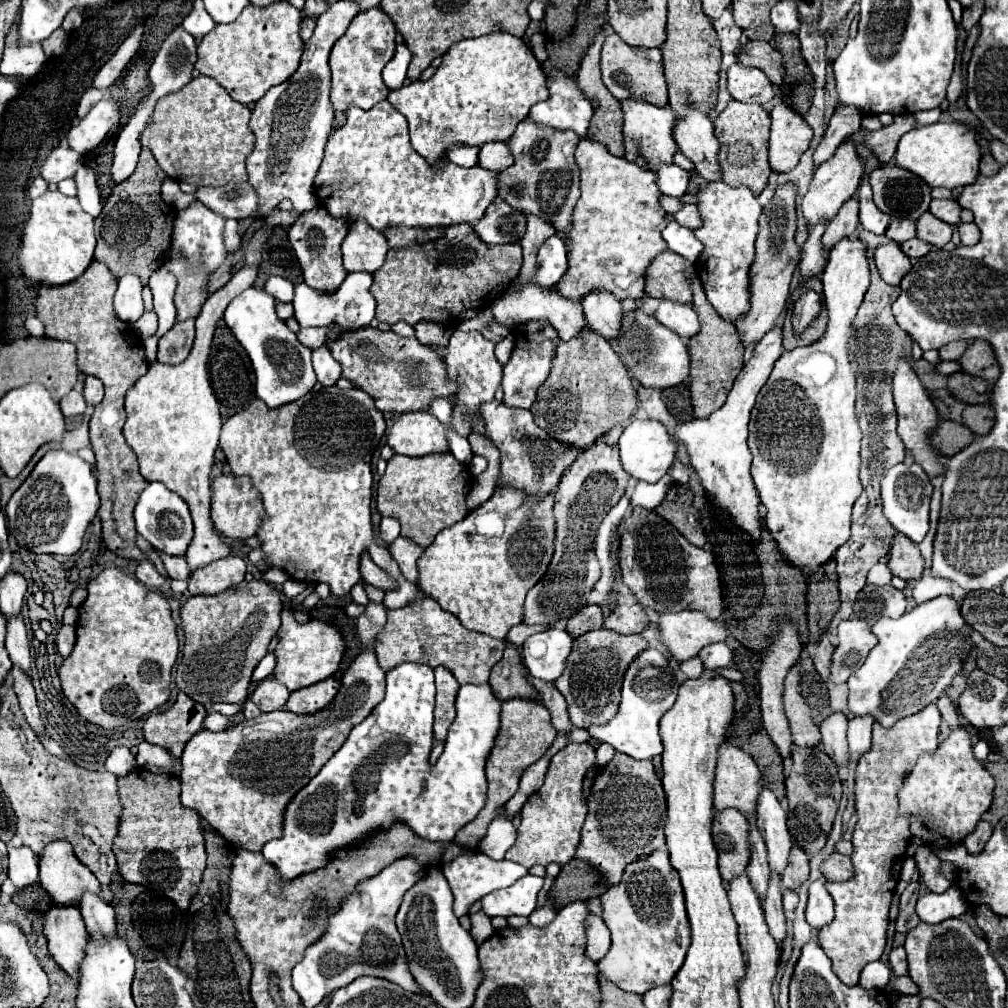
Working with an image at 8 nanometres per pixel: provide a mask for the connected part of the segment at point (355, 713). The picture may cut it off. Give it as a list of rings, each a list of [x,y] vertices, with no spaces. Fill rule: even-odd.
[[[368,602],[364,614],[356,618],[356,636],[360,642],[360,652],[344,670],[340,690],[326,708],[314,714],[294,714],[288,710],[278,710],[270,714],[260,714],[254,720],[244,720],[222,732],[210,732],[206,728],[196,732],[182,752],[182,804],[186,808],[196,810],[228,842],[238,842],[252,852],[258,852],[268,840],[282,836],[282,814],[286,804],[290,802],[290,796],[294,796],[304,784],[312,780],[312,776],[346,742],[350,730],[360,724],[362,718],[366,718],[384,696],[384,670],[380,668],[374,656],[374,640],[376,634],[384,628],[384,624],[386,606],[380,602]]]

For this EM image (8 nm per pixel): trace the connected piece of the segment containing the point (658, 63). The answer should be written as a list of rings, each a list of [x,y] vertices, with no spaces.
[[[610,32],[602,46],[602,58],[600,58],[600,72],[604,86],[618,98],[634,98],[634,100],[646,100],[656,106],[668,104],[668,92],[662,72],[662,52],[658,48],[638,48],[622,42],[622,38],[616,32]]]

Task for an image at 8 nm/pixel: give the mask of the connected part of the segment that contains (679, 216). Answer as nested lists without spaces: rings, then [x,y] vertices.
[[[682,204],[682,208],[676,210],[672,216],[680,226],[686,226],[686,228],[692,228],[692,230],[702,224],[702,220],[698,216],[698,208],[694,204]]]

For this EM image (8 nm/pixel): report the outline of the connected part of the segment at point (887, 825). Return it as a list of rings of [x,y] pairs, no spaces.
[[[928,704],[918,714],[898,720],[892,728],[874,724],[872,748],[858,762],[854,786],[858,822],[852,832],[854,852],[850,856],[854,874],[846,882],[826,882],[826,888],[836,904],[836,914],[834,920],[818,932],[818,942],[832,960],[836,976],[848,986],[856,986],[860,970],[868,962],[882,956],[886,944],[888,910],[912,836],[910,816],[902,816],[898,812],[898,790],[902,788],[904,776],[912,772],[918,756],[924,752],[930,754],[938,748],[938,732],[940,710],[936,704]]]

